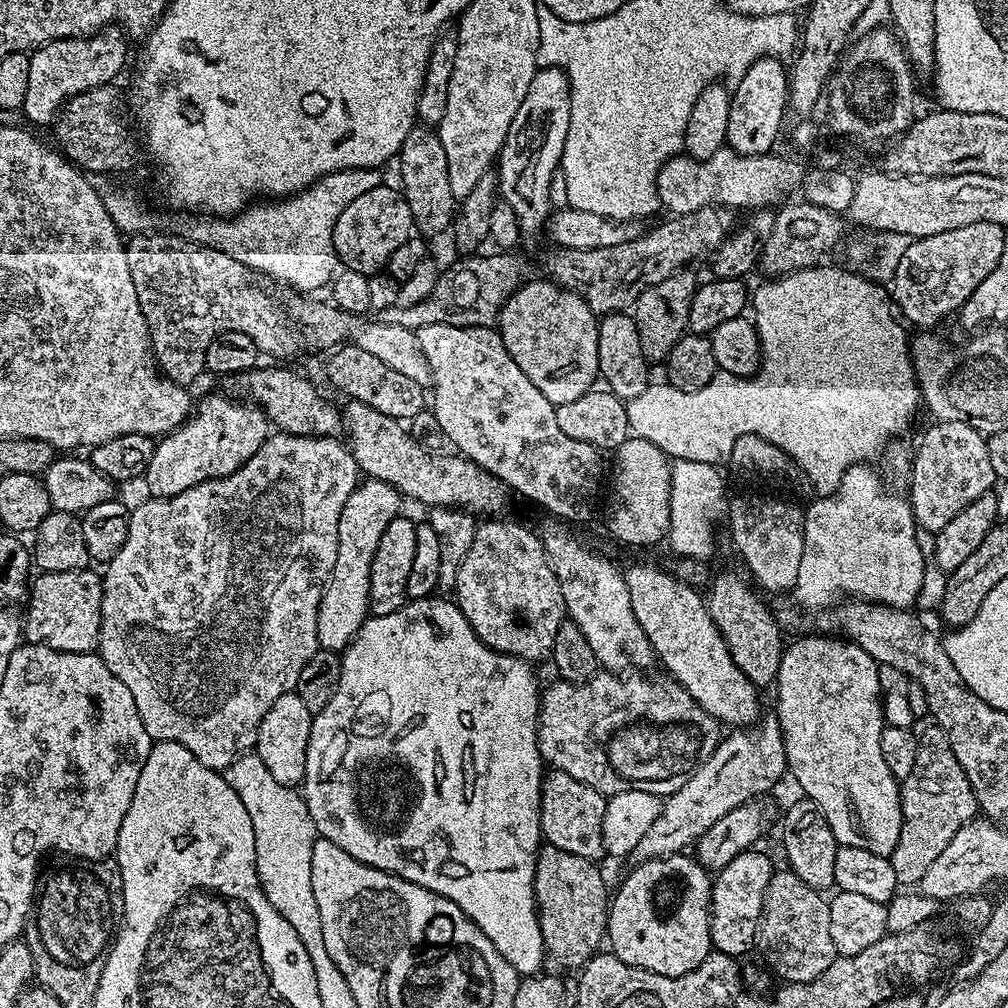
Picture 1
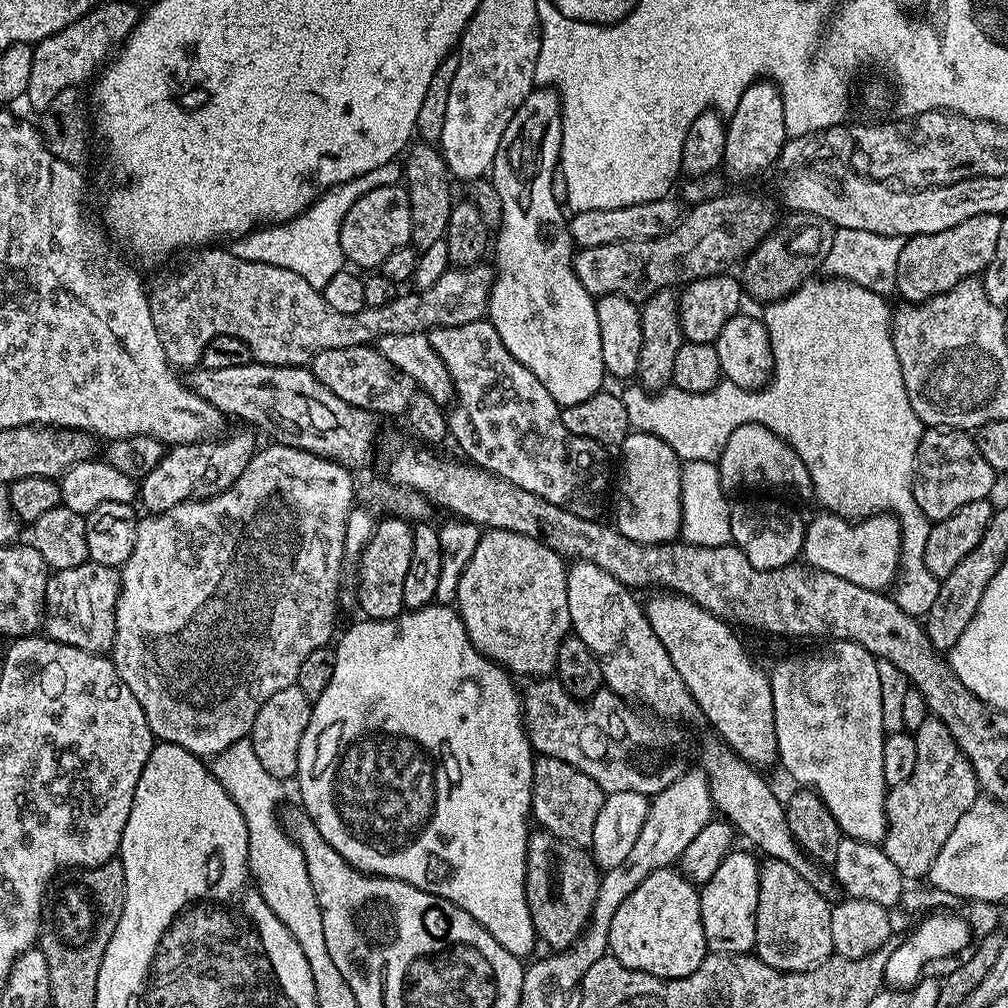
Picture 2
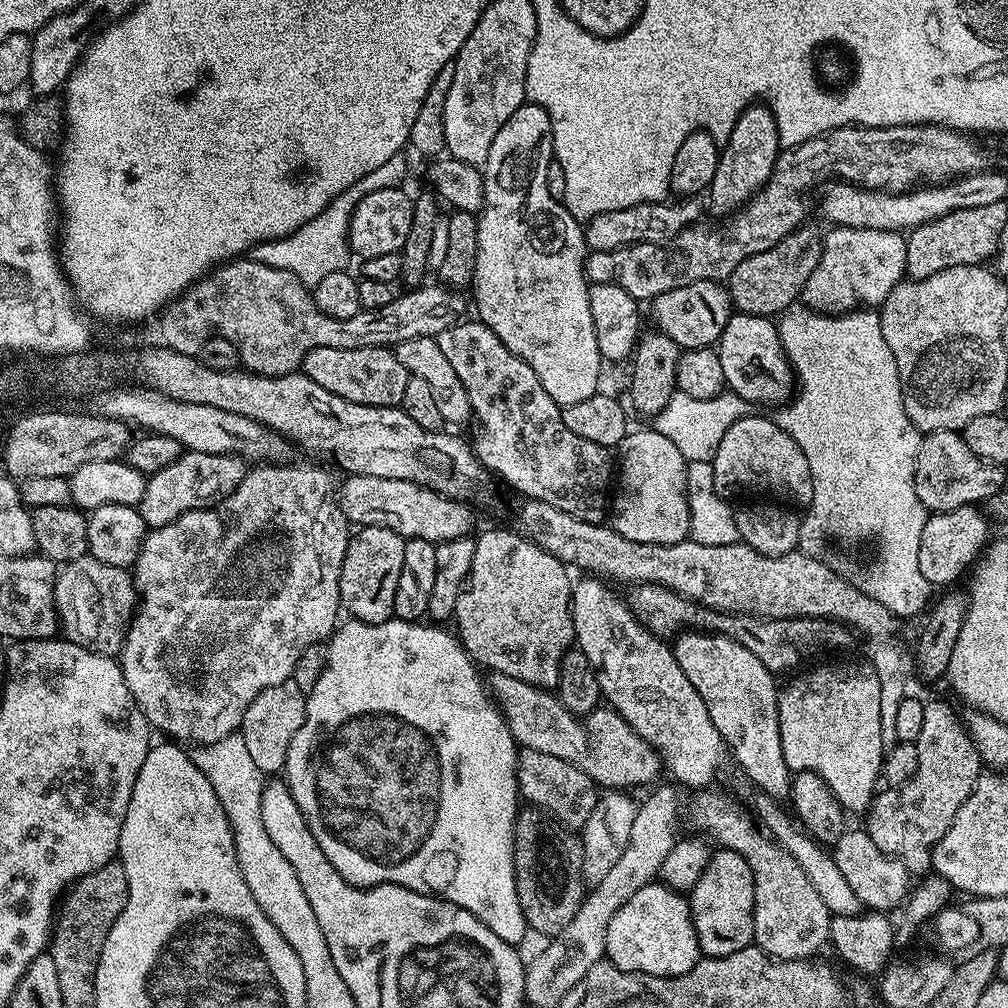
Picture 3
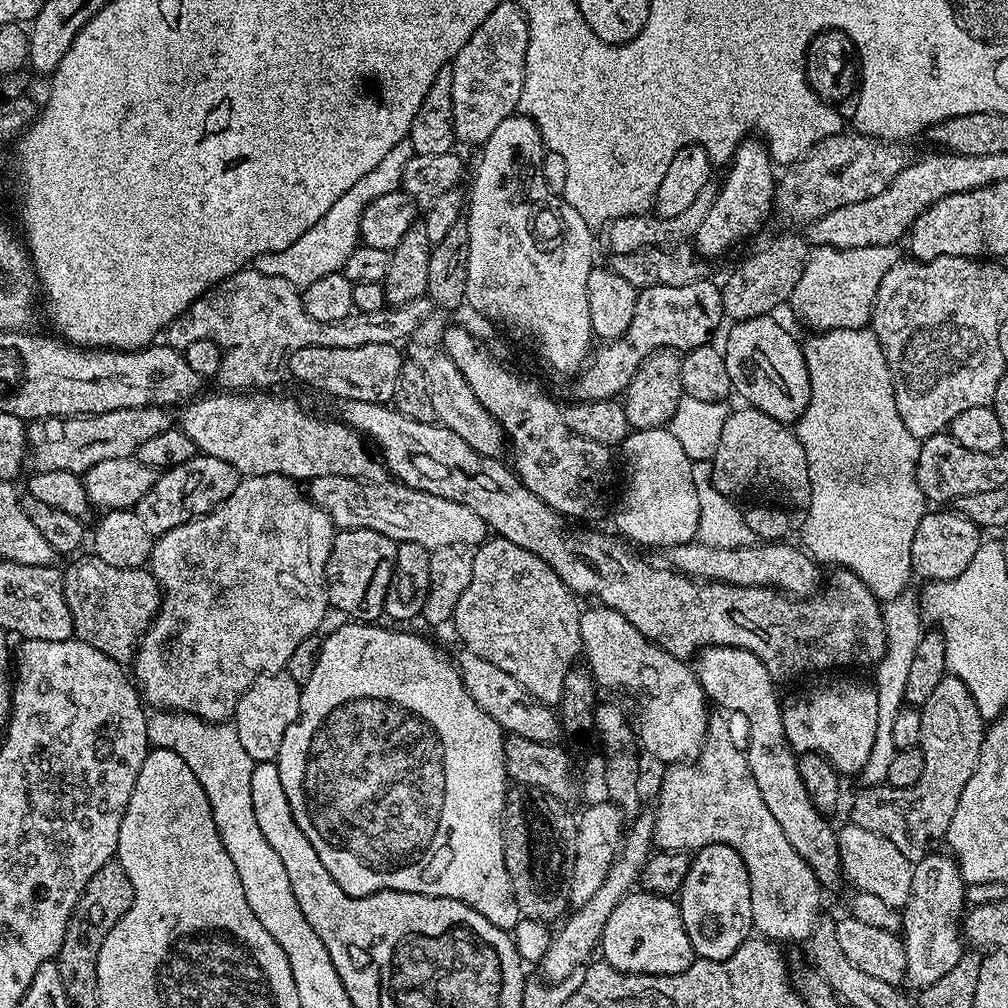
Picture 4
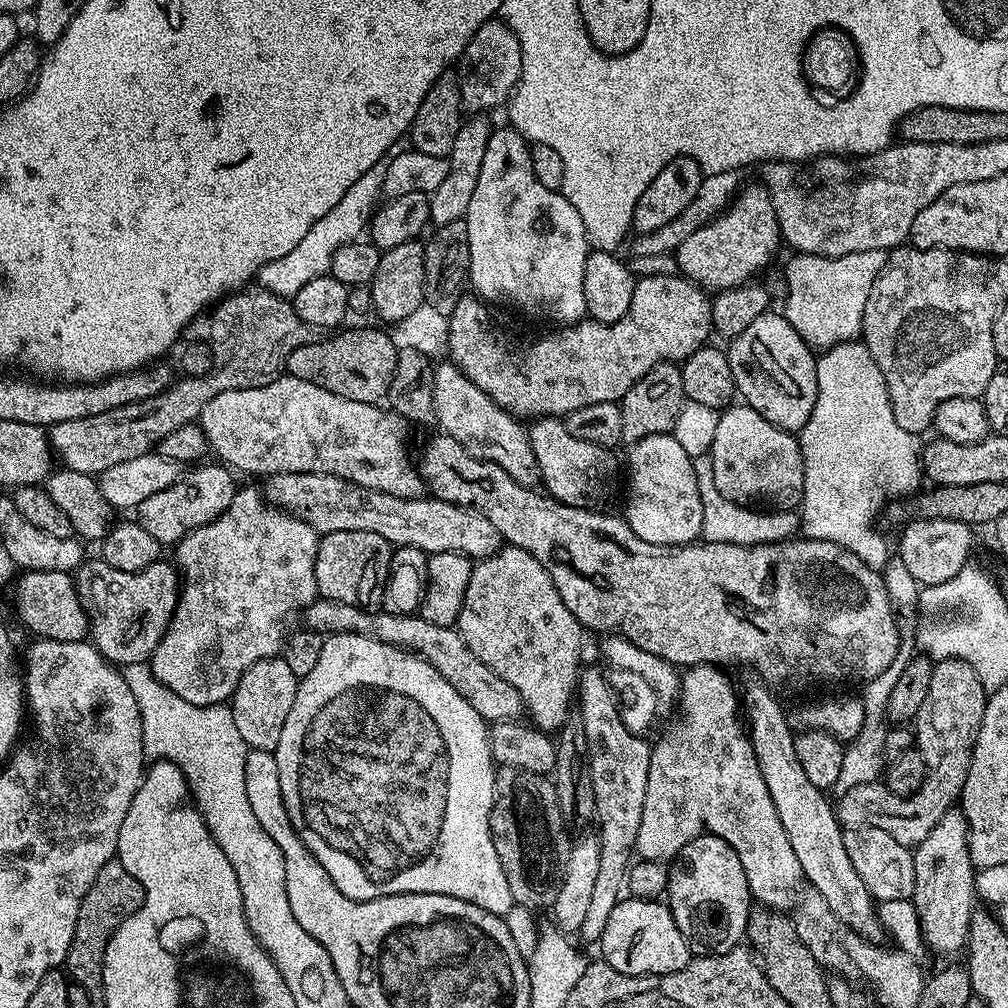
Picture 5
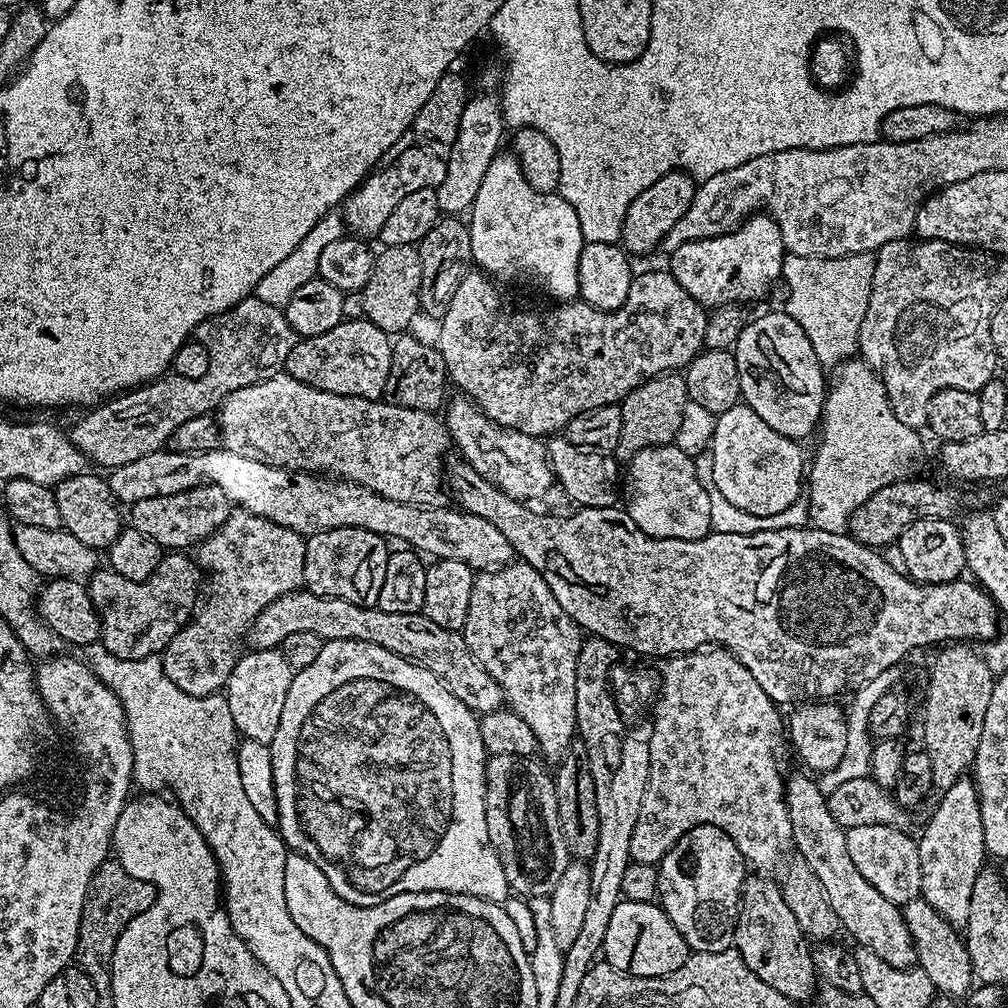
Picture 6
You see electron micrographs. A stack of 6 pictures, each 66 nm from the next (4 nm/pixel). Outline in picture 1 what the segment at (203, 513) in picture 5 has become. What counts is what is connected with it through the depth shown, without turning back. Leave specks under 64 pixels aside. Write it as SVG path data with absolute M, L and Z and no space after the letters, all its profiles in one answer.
M227 394L219 395L208 396L201 404L199 401L179 428L156 440L154 458L150 458L150 466L142 477L149 497L165 500L190 490L190 486L234 474L268 441L270 425L261 408Z

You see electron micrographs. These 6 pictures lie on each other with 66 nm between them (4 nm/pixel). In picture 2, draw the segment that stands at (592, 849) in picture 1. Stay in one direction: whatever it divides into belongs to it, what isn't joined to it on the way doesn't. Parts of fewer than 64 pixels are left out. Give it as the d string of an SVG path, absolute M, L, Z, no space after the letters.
M537 755L532 761L532 815L543 831L562 838L582 849L587 849L593 837L594 822L602 809L606 794L594 782L586 778L582 770L562 762L558 758Z

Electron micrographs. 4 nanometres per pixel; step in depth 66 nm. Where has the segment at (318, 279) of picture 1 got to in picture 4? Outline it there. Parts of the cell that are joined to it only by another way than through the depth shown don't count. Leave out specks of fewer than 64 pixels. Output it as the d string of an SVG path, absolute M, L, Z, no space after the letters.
M408 139L398 142L394 150L387 152L388 160L382 158L384 164L378 162L378 166L370 170L370 174L358 178L358 182L354 182L354 186L350 186L350 190L346 190L346 194L342 194L342 198L338 198L338 202L334 202L334 206L330 206L330 210L326 210L326 214L318 218L318 222L314 222L314 226L310 226L310 230L306 230L302 238L298 238L298 242L286 246L286 250L259 256L254 262L256 271L270 274L270 278L288 280L297 290L310 286L310 282L318 282L318 278L326 278L326 274L341 271L346 258L350 258L350 254L360 244L362 210L366 210L366 206L370 206L374 198L397 191L402 170L406 162L410 162L410 158L415 155L414 146Z

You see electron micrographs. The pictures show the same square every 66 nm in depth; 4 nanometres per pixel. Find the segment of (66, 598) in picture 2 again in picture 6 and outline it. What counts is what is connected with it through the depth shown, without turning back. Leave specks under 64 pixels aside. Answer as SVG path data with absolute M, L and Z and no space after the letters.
M180 550L165 554L154 574L142 582L130 582L130 578L122 578L122 574L111 570L94 573L87 586L100 619L103 651L127 660L145 660L148 656L163 653L174 634L192 619L202 596L200 576L199 563Z

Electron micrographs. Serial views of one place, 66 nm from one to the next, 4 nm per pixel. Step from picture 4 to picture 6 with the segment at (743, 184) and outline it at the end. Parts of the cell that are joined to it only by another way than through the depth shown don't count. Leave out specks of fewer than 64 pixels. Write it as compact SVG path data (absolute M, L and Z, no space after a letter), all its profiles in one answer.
M757 214L748 217L732 232L714 238L691 240L686 242L686 246L678 246L678 250L674 250L667 257L666 268L676 279L678 286L682 286L682 290L686 290L690 298L694 298L694 302L698 302L705 310L715 310L728 304L749 306L748 304L754 303L755 300L762 299L781 279L785 255L782 230L778 230L778 226L770 217Z

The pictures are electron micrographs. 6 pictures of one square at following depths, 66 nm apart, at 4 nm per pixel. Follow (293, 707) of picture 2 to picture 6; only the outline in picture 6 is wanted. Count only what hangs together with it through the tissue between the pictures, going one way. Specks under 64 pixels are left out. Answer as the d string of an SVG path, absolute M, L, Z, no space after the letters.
M279 648L248 650L237 659L226 685L226 695L234 726L243 739L271 745L274 734L278 734L282 706L286 703L286 693L290 690L293 675Z

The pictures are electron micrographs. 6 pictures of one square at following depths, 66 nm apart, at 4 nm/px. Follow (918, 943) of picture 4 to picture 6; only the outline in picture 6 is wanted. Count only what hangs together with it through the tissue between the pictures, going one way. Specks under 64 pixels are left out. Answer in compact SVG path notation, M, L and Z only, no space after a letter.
M958 779L941 796L944 797L933 810L924 833L918 836L920 896L930 902L944 920L962 926L966 918L970 918L970 893L974 891L974 878L978 878L986 864L982 810L975 779Z

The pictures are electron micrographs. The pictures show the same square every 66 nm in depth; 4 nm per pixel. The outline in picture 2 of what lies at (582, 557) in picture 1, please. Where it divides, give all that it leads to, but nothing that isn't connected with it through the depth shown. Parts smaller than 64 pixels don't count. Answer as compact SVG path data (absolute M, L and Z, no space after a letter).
M585 560L575 561L568 568L566 582L572 632L582 638L582 642L590 646L594 658L598 658L602 666L603 687L651 710L659 719L669 722L697 719L700 708L690 690L686 690L682 674L678 674L674 662L670 662L666 646L658 642L658 634L654 634L641 601L636 601L632 596L635 596L633 589L618 582L614 574L606 574L606 570Z

